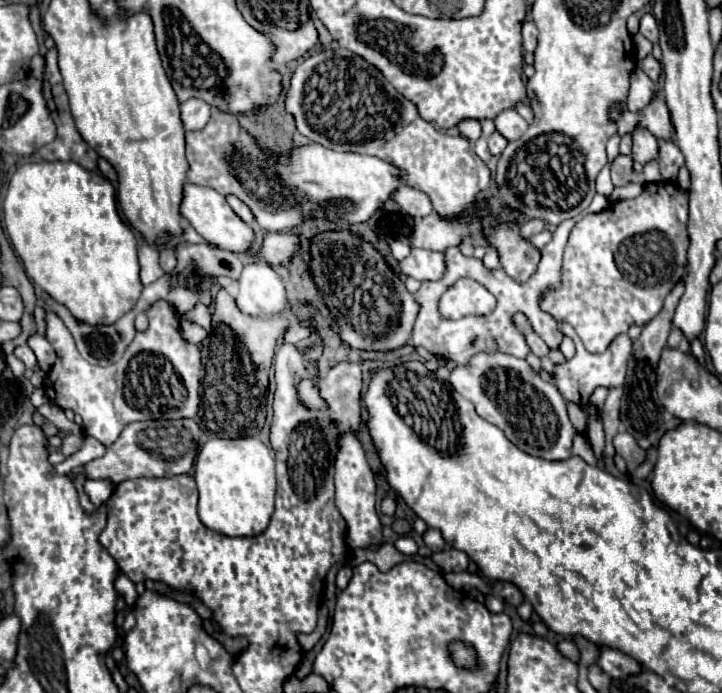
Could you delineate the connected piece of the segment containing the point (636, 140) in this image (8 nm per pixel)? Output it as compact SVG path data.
M637 125L631 133L633 137L633 159L639 163L647 163L657 159L657 137L653 137L653 133L649 133L645 127Z

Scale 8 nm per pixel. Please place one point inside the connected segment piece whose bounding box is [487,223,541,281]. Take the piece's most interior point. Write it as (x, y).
(519, 258)

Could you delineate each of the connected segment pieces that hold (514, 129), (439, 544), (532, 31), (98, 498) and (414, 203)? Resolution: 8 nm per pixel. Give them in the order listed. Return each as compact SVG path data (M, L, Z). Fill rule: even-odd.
M503 109L497 117L495 117L495 127L497 131L507 139L507 141L513 141L513 139L519 139L525 129L527 129L527 123L525 119L513 111L513 109Z
M427 529L423 535L423 541L431 551L441 551L445 547L445 539L441 537L441 533L437 529Z
M531 21L523 23L523 47L525 51L535 51L537 47L537 27Z
M87 479L85 481L85 493L91 497L93 505L99 507L113 493L113 483L109 479Z
M403 185L403 187L397 189L395 201L411 217L427 217L433 211L433 205L429 201L429 195L427 193L421 193L419 189L413 189L409 185Z

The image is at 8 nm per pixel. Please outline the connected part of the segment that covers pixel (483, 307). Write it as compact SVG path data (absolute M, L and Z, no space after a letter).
M459 279L445 291L439 303L439 311L447 319L459 319L463 315L487 315L495 309L495 297L473 279Z

